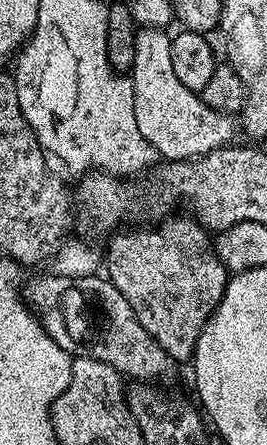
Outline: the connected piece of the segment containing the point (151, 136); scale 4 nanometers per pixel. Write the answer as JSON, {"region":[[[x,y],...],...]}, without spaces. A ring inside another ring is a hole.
{"region":[[[144,27],[136,30],[135,39],[135,59],[131,70],[133,78],[133,98],[135,99],[135,118],[139,123],[139,135],[155,147],[158,158],[165,161],[191,161],[199,157],[205,157],[211,151],[224,149],[230,144],[235,133],[235,121],[228,113],[220,113],[207,103],[196,93],[192,93],[183,83],[179,83],[179,78],[175,76],[175,66],[171,64],[171,40],[170,34],[165,29],[146,29]]]}

